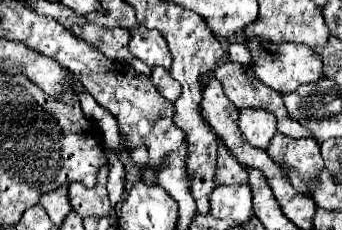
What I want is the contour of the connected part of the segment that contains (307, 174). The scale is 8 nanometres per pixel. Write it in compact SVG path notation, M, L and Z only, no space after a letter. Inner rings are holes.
M276 133L272 137L272 143L268 145L266 153L280 165L284 167L284 171L290 177L290 183L296 187L296 191L300 191L302 195L310 195L310 191L306 189L308 183L316 183L316 175L322 171L324 161L320 155L320 143L316 143L314 139L294 139L282 133Z

